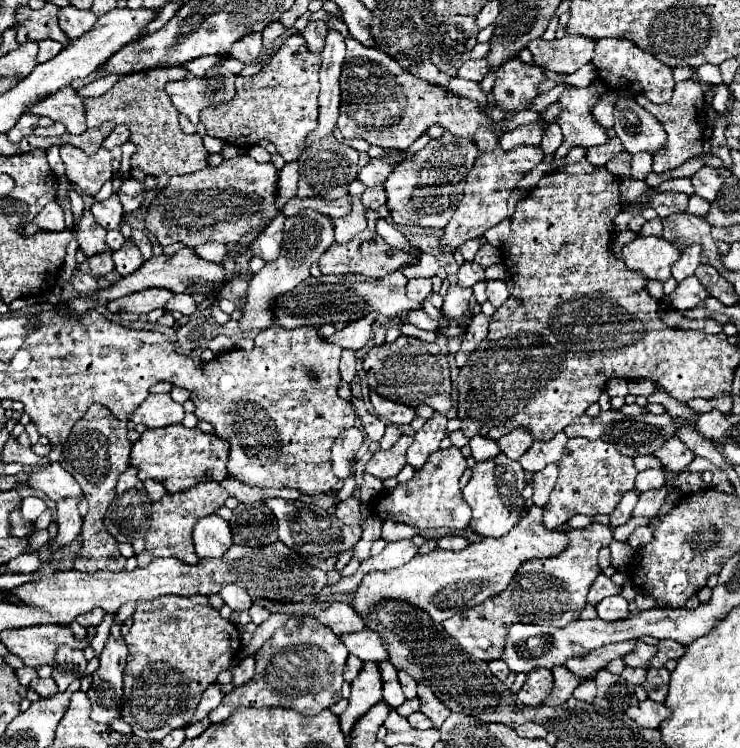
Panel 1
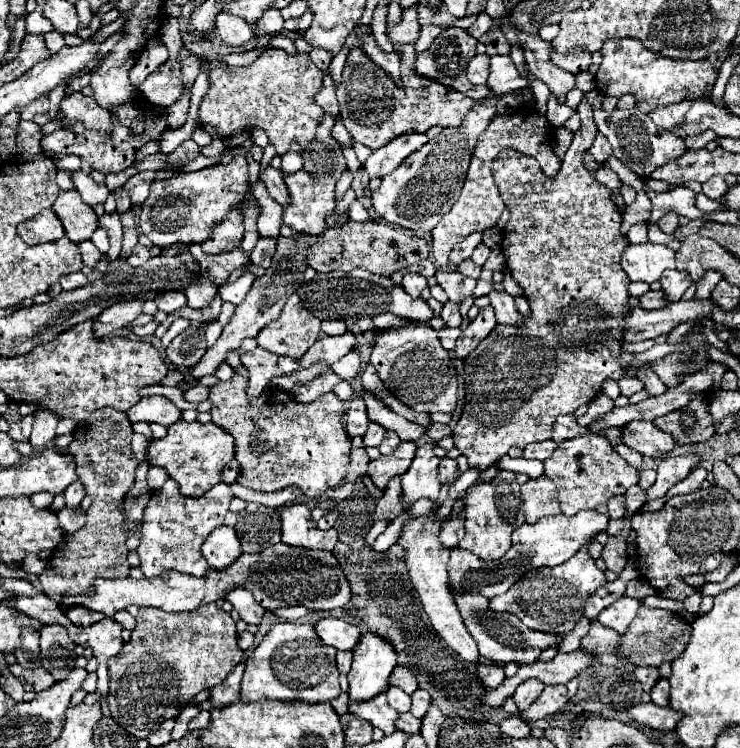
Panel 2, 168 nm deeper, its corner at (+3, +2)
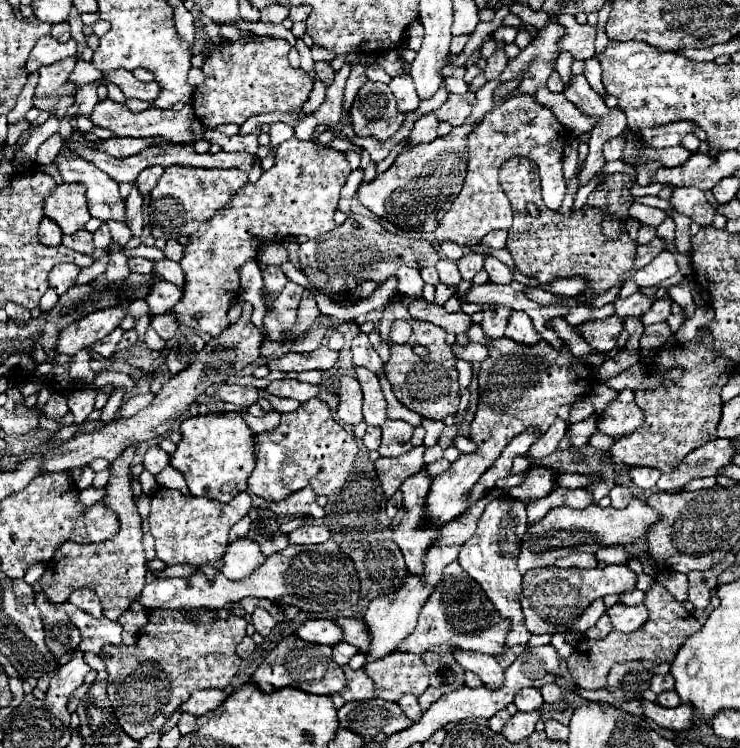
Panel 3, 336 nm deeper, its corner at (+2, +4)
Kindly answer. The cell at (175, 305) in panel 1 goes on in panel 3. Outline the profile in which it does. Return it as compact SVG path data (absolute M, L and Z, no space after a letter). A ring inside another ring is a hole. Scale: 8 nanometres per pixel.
M159 280L151 286L145 302L149 304L151 312L157 316L157 314L165 314L177 300L181 298L181 290L179 286L175 284L169 284L165 280Z

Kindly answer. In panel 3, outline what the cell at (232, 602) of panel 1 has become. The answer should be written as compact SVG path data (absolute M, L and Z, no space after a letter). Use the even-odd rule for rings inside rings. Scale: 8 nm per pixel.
M257 608L253 614L251 614L251 622L253 622L253 626L255 626L255 630L263 636L263 638L267 638L271 632L273 632L273 628L279 624L267 610L263 610L263 608Z

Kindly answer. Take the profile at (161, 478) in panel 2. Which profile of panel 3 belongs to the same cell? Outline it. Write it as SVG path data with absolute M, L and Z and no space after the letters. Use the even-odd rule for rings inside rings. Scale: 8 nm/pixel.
M151 446L143 456L143 466L151 474L159 474L169 464L169 454L159 446Z

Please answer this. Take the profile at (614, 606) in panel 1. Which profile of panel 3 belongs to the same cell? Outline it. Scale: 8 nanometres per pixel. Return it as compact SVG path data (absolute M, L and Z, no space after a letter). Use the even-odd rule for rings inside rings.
M615 604L613 608L607 610L607 614L613 622L613 628L619 632L637 632L649 618L649 612L643 604L641 606Z

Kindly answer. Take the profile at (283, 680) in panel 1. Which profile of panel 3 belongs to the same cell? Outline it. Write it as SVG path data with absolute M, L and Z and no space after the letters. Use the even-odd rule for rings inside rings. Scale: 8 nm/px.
M287 636L279 642L279 646L271 652L267 652L261 666L251 676L255 684L263 692L273 692L285 686L311 692L311 694L325 694L331 696L335 692L341 692L345 686L345 674L339 664L331 658L331 646L319 646L319 644L305 644L303 640L297 640L295 636Z

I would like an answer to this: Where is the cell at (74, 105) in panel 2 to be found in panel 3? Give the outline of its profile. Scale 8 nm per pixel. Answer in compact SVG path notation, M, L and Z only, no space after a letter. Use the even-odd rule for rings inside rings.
M101 100L97 106L95 106L95 112L91 114L91 122L95 126L101 126L101 128L107 128L111 132L115 132L117 136L135 136L135 138L147 138L147 136L159 136L159 138L165 138L169 142L175 142L175 144L193 144L195 138L191 136L191 118L193 118L193 108L191 104L187 102L183 110L175 112L175 110L159 110L159 108L147 108L139 114L133 114L125 104L119 104L119 102L113 102L113 100Z

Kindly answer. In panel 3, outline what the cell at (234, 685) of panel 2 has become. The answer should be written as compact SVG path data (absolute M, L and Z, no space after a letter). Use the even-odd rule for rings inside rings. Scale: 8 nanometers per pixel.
M201 690L201 692L193 692L193 696L181 704L179 712L181 714L193 714L193 716L203 716L205 712L217 708L223 700L227 698L227 694L223 690Z

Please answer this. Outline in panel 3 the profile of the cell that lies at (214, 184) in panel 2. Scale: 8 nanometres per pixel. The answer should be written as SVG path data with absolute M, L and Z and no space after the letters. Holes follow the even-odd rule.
M169 166L159 178L157 186L149 194L149 216L155 238L179 238L197 232L199 224L209 220L227 200L247 184L247 172L243 170L219 170L219 168L193 168L193 166Z

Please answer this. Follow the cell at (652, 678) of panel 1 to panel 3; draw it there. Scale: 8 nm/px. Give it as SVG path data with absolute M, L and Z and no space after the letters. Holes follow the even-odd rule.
M669 690L669 692L661 692L659 696L657 696L657 704L659 706L663 706L663 708L669 708L669 706L677 706L681 700L679 700L679 696L677 696L677 692L675 690Z

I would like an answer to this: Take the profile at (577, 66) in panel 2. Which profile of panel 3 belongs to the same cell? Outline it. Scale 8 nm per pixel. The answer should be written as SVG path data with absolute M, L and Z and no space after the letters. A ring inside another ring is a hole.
M595 58L585 60L585 72L583 72L583 76L587 78L587 82L591 84L591 88L599 96L605 96L605 88L603 88L603 82L601 82L601 66L599 66L599 60L595 60Z

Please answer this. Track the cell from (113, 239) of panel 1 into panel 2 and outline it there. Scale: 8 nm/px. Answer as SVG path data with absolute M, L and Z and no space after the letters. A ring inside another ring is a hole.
M98 228L96 230L96 234L92 234L92 238L90 238L94 244L96 244L96 248L102 252L102 254L106 254L108 252L108 234L106 234L106 230L104 228Z

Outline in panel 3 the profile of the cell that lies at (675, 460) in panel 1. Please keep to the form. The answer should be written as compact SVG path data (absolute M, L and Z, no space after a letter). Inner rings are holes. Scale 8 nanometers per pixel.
M631 388L619 390L617 396L603 408L603 412L597 414L599 430L613 440L621 434L625 436L625 432L633 432L633 428L639 428L641 420L643 416L635 404Z

